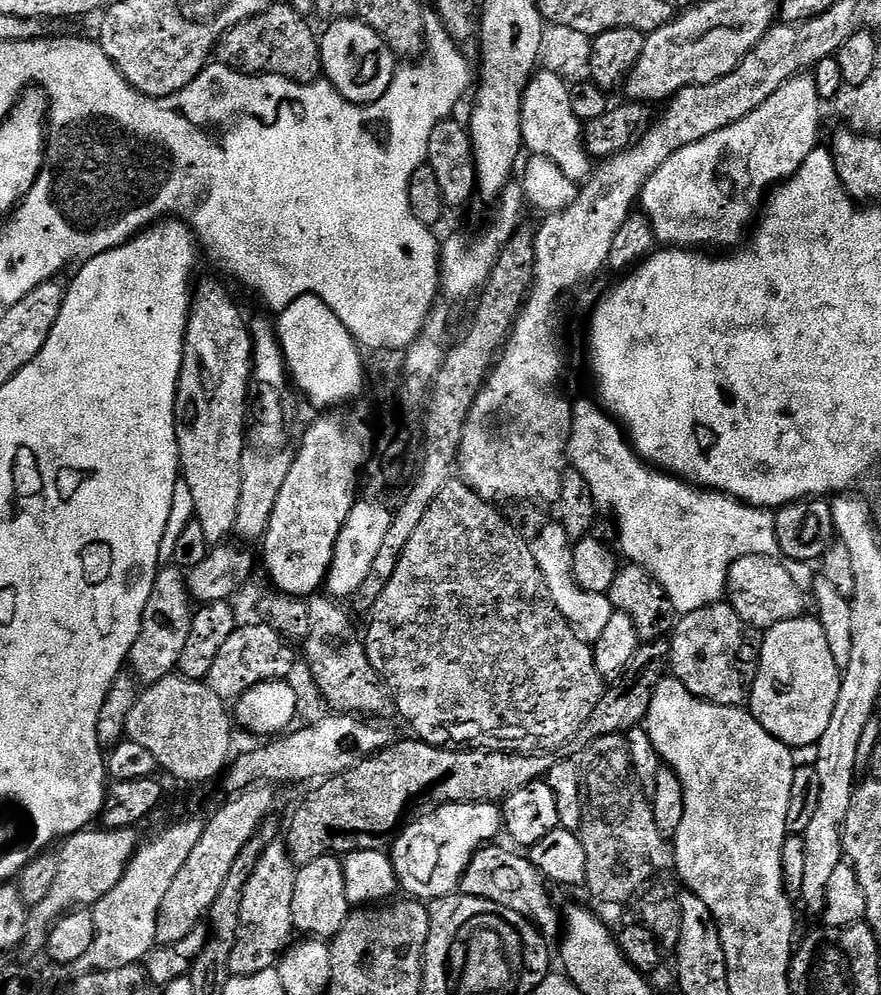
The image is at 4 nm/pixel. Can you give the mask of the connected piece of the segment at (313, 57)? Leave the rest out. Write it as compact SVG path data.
M277 2L262 14L243 20L221 38L218 56L238 72L257 76L285 76L288 80L316 82L321 79L320 41L303 15L284 2Z

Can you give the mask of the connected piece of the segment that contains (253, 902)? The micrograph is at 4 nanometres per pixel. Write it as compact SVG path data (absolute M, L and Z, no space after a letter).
M283 843L269 844L258 858L242 894L238 934L228 959L228 971L232 976L253 976L277 967L282 953L293 939L291 936L294 936L292 903L297 871L297 865L293 864Z

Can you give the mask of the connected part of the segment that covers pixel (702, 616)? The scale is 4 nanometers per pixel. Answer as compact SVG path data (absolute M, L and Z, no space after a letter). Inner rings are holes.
M731 603L711 604L702 610L685 612L677 619L670 636L670 672L675 679L690 690L699 700L709 700L712 704L725 704L731 708L749 703L752 683L756 679L756 669L760 667L761 637L757 629L748 625L737 614Z

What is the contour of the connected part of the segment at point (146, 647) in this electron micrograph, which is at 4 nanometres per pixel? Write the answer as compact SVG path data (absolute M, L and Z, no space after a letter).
M175 566L161 567L156 574L150 602L146 602L140 633L134 642L130 657L130 668L133 668L131 671L141 685L158 683L160 679L177 671L182 650L186 647L186 638L190 638L193 615L194 601L188 590L185 573Z

